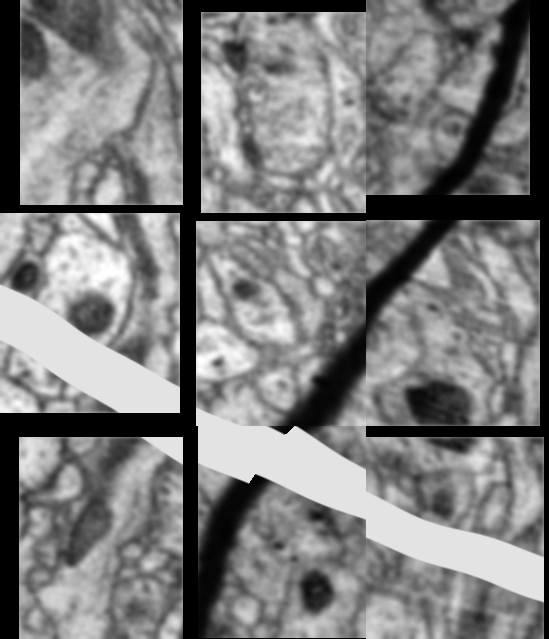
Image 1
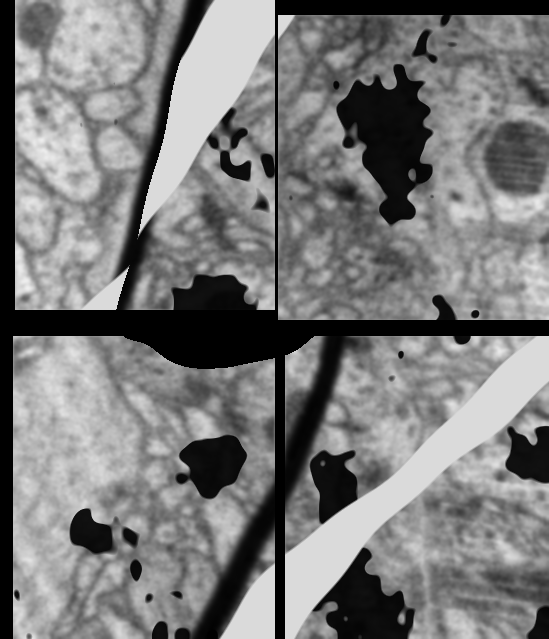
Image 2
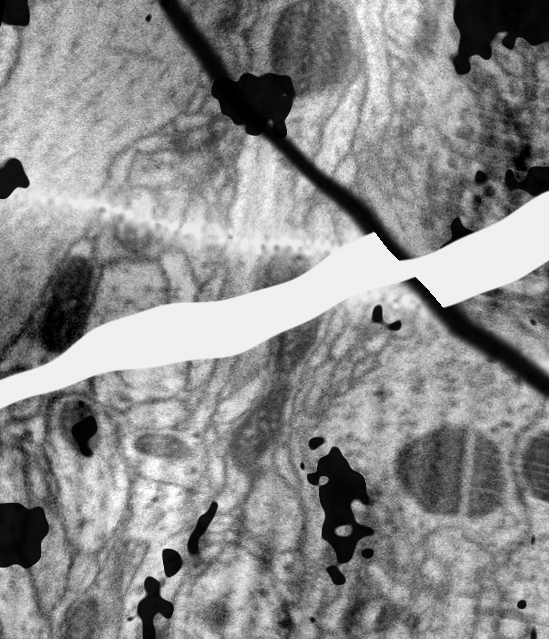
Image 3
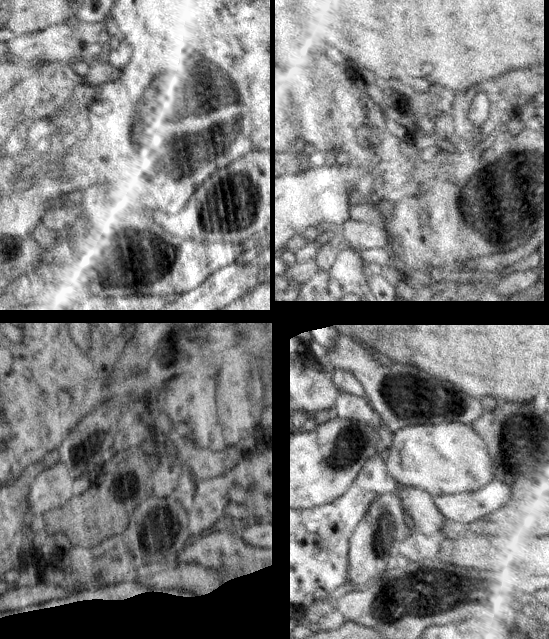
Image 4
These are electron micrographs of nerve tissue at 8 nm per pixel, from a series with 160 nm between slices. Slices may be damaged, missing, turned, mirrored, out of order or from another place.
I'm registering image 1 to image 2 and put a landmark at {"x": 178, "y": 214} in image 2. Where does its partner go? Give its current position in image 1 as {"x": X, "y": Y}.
{"x": 165, "y": 540}

